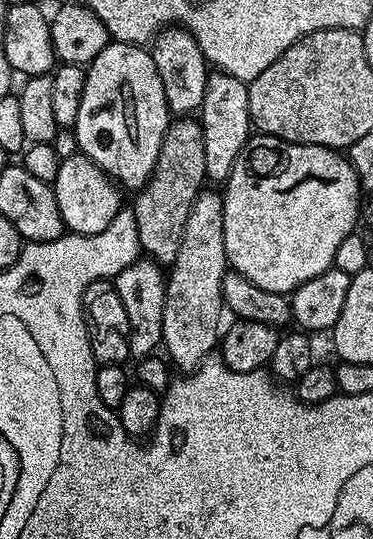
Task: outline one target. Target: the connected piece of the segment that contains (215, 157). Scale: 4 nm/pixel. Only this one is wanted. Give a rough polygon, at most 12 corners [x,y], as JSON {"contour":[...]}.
{"contour":[[208,73],[205,172],[226,183],[252,137],[248,83]]}

